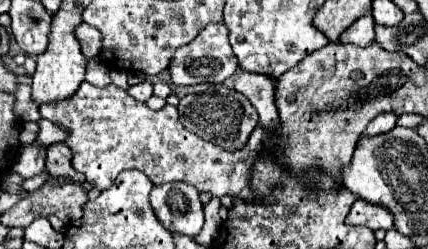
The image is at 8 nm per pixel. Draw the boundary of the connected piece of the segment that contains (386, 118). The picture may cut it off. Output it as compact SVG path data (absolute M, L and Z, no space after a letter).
M391 112L379 114L375 120L371 120L371 122L369 122L369 126L367 126L367 128L365 128L365 132L359 136L359 140L361 140L361 138L367 138L367 136L377 136L377 134L385 134L385 132L393 130L395 120L397 120L397 116L395 116L395 114L391 114Z

